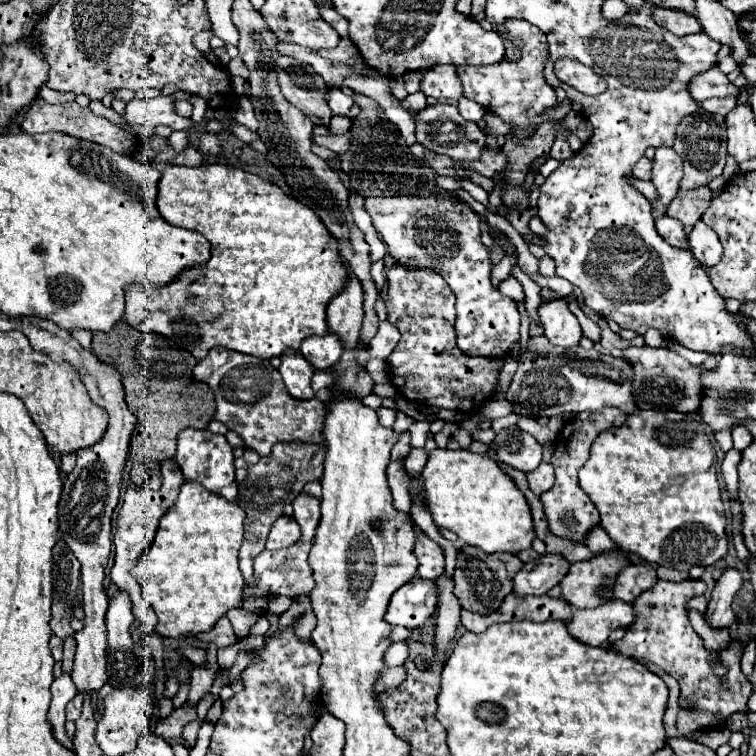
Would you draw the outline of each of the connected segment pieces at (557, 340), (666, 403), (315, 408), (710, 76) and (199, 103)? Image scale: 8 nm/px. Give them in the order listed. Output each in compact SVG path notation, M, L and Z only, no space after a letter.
M553 300L539 306L539 318L543 322L543 334L551 344L561 348L573 348L583 338L579 320L569 310L565 300Z
M629 348L621 354L625 360L633 364L633 394L635 402L641 410L679 410L685 414L697 414L703 400L703 374L707 368L715 366L715 360L705 360L701 366L693 366L669 348Z
M215 346L209 354L193 368L195 380L207 382L215 394L217 412L215 418L241 436L245 448L255 450L259 456L267 456L273 444L289 444L295 440L321 444L323 442L323 416L327 414L325 404L315 396L311 400L293 398L279 374L269 360L259 360L241 352Z
M717 66L701 72L699 76L695 76L689 84L689 92L697 102L709 100L709 98L727 98L727 96L737 96L739 88L735 84L731 84L731 80L727 78L727 74L723 74Z
M191 96L189 100L191 100L191 104L193 104L193 114L191 114L191 118L193 118L195 124L197 124L197 122L203 120L209 104L207 104L207 100L203 100L203 98L199 98L199 96Z

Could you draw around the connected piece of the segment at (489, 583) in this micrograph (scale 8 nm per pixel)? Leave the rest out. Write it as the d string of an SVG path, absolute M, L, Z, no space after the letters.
M463 546L457 554L457 566L453 574L455 596L467 610L483 612L483 614L493 612L495 608L499 608L503 598L511 592L513 588L511 580L521 568L523 568L523 562L513 554L503 554L503 552L487 554L477 546Z

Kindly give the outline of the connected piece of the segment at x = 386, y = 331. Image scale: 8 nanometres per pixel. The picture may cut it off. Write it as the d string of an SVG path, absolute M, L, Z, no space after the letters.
M383 320L379 324L379 330L377 330L375 338L371 340L371 352L369 352L369 356L385 360L393 352L397 342L399 342L399 330L389 320Z

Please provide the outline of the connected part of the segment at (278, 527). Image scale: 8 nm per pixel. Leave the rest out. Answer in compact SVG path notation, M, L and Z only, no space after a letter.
M281 516L267 538L267 550L281 550L281 548L289 548L295 542L299 542L301 538L301 528L299 524L295 524L295 520L291 516Z

